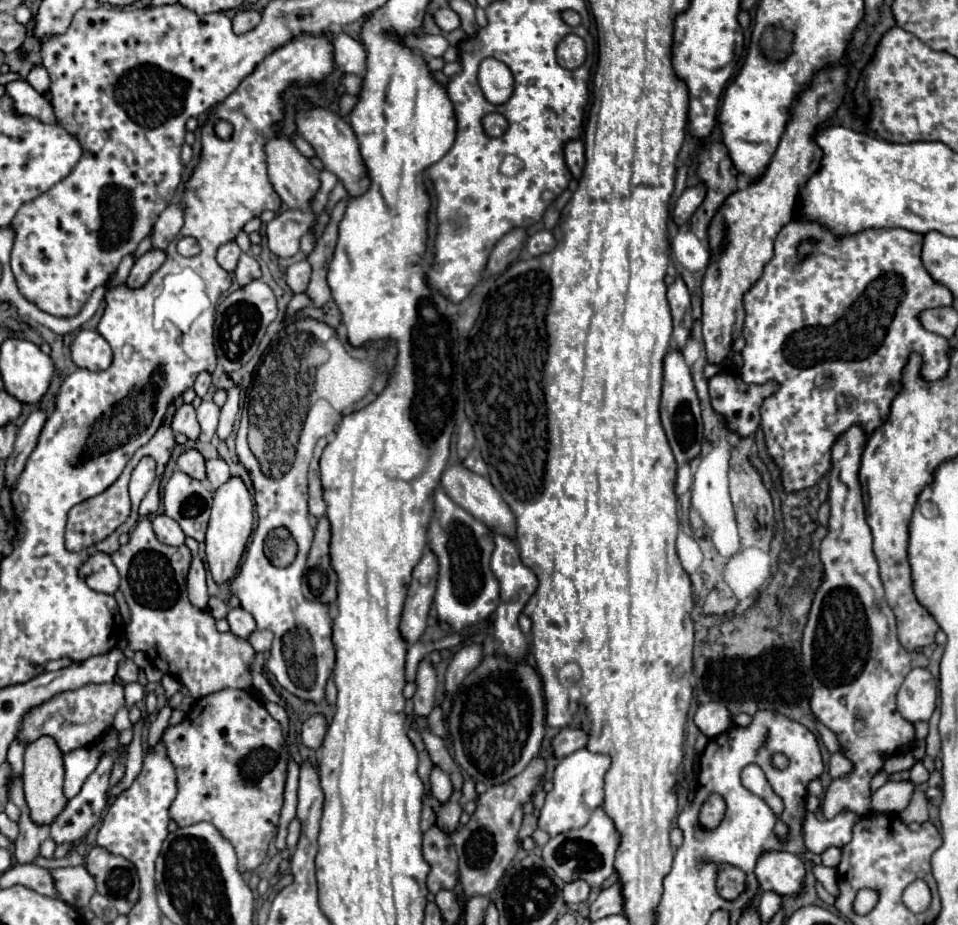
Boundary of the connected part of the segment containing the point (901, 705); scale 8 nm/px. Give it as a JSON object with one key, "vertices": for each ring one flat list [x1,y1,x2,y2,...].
{"vertices":[[912,669,898,689,898,711,910,723,928,721,936,707,938,687,928,669]]}

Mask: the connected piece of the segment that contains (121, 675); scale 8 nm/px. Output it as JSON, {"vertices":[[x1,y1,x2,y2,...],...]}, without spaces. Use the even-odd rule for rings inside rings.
{"vertices":[[124,659,118,663,118,679,122,683,136,683,138,681,138,667,134,665,134,661,130,659]]}

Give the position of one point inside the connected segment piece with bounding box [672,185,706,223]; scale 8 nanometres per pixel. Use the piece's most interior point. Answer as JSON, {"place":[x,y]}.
{"place":[691,198]}

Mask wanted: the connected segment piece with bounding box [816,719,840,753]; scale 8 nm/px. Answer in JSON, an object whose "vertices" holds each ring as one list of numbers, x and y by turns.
{"vertices":[[816,719,816,729,818,729,818,733,820,733,820,737,822,737,822,743,824,743,824,747,830,751,830,753,834,753,834,751,840,751,840,743,838,743,838,739,836,739,836,735,824,725,824,723,820,723,818,719]]}

